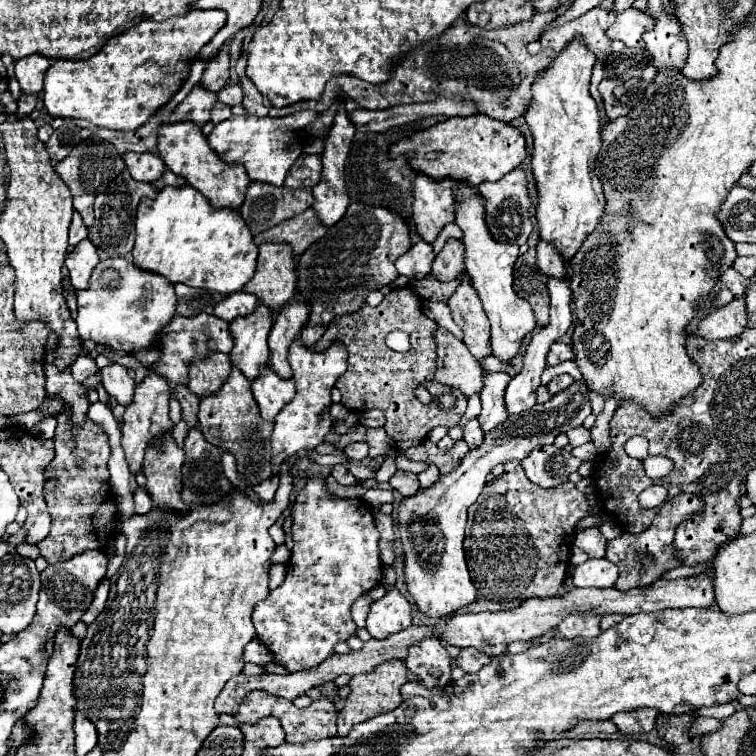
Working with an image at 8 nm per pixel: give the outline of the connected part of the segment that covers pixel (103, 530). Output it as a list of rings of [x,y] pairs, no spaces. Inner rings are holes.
[[[49,396],[49,402],[43,402],[39,410],[45,410],[45,416],[57,418],[57,434],[55,442],[55,458],[45,466],[45,476],[57,480],[57,486],[51,492],[45,492],[45,502],[51,514],[51,530],[37,544],[39,554],[47,560],[47,564],[65,562],[85,550],[101,550],[109,548],[109,540],[115,538],[115,522],[117,506],[109,486],[109,470],[107,460],[111,454],[107,434],[99,424],[89,422],[85,418],[83,426],[75,426],[71,420],[71,408],[65,400],[57,396]]]

